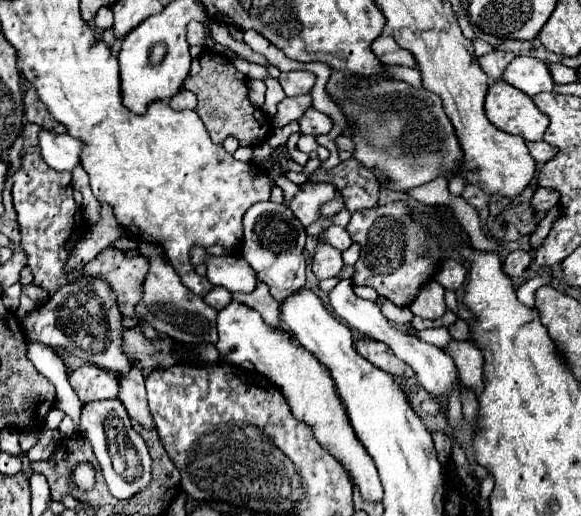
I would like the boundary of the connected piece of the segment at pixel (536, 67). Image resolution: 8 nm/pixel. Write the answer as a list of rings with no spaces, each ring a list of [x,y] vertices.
[[[515,56],[515,60],[505,68],[503,80],[531,98],[539,92],[553,92],[555,88],[549,66],[543,60],[529,56]]]

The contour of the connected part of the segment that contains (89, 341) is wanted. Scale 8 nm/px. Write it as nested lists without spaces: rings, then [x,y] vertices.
[[[75,280],[75,284],[69,284],[49,298],[47,304],[35,308],[23,320],[23,330],[33,342],[41,342],[51,348],[65,348],[83,362],[113,370],[119,376],[127,376],[133,368],[133,360],[123,352],[123,316],[113,292],[103,284],[103,280]]]

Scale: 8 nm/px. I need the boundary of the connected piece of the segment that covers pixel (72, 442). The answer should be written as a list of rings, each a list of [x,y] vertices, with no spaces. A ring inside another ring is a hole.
[[[83,436],[63,438],[63,442],[51,454],[49,460],[29,464],[35,474],[39,472],[47,478],[53,500],[61,500],[65,494],[73,494],[73,496],[77,494],[77,490],[67,482],[67,476],[77,462],[83,462],[83,460],[93,462],[93,450],[91,450],[89,442],[85,442],[85,446],[83,446],[83,440],[85,440]],[[85,448],[89,448],[89,450],[85,450]]]

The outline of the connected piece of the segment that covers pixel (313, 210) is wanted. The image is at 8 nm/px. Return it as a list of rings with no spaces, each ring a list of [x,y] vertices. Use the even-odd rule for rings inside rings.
[[[303,184],[289,208],[301,220],[303,226],[309,226],[321,216],[321,206],[333,200],[335,194],[337,190],[331,184]]]

